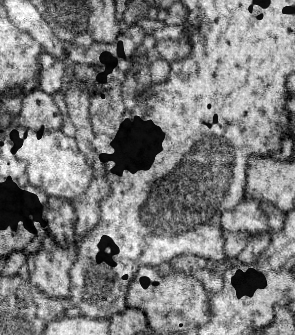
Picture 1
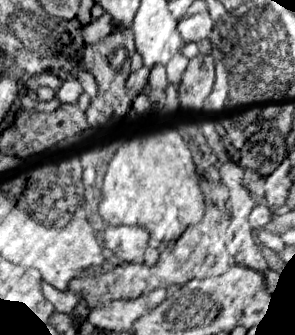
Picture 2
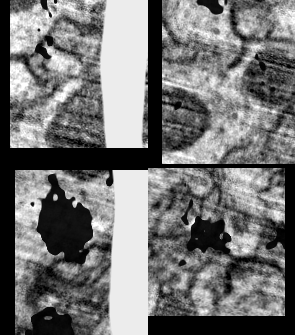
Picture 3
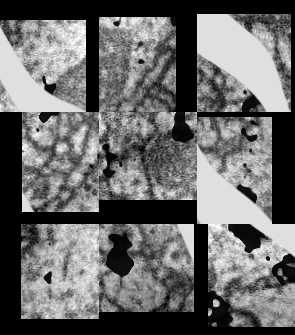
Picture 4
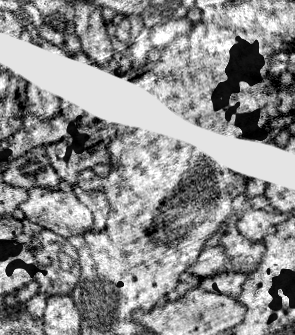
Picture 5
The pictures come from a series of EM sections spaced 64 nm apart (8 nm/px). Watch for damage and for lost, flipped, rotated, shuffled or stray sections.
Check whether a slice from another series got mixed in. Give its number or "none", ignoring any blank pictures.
2

